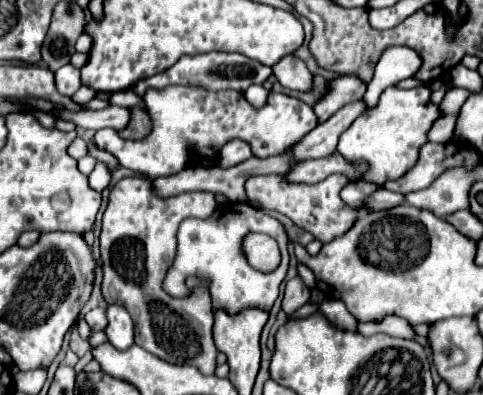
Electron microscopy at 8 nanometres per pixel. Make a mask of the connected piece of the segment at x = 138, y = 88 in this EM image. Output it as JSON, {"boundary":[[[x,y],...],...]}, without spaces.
{"boundary":[[[208,52],[208,54],[196,54],[196,56],[182,56],[172,68],[168,68],[166,72],[160,72],[148,80],[138,80],[132,90],[134,94],[142,96],[148,88],[164,88],[170,84],[182,84],[182,86],[198,86],[198,88],[206,88],[206,90],[238,90],[238,92],[246,92],[248,86],[252,84],[262,84],[264,80],[268,80],[272,74],[270,66],[264,66],[256,60],[250,60],[242,54],[226,54],[226,52]]]}

